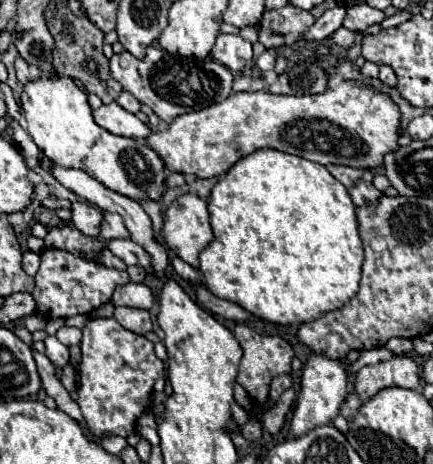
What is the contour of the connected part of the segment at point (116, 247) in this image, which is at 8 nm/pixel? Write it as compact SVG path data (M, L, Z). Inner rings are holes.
M130 239L110 241L110 243L108 243L108 249L110 249L116 257L120 257L126 265L140 265L140 267L144 267L146 271L150 271L150 257L148 257L148 253L146 253L140 245L132 243Z

